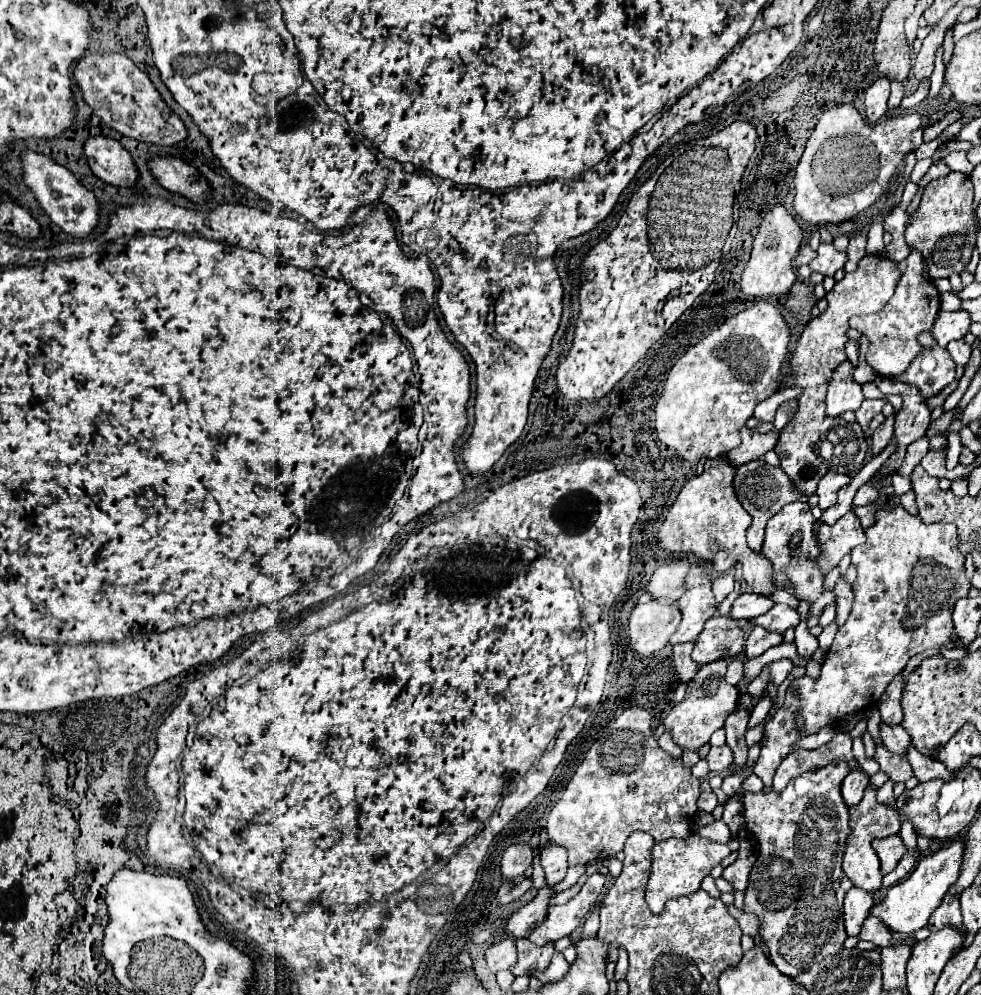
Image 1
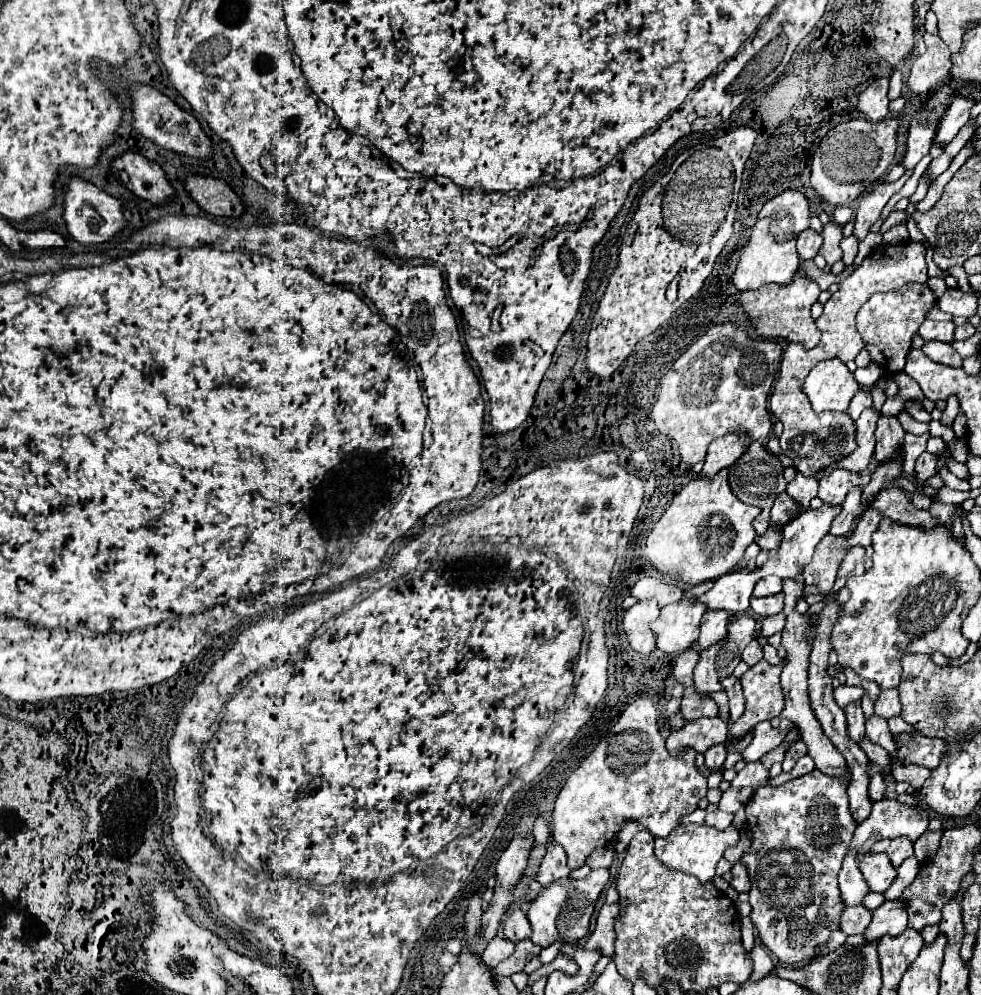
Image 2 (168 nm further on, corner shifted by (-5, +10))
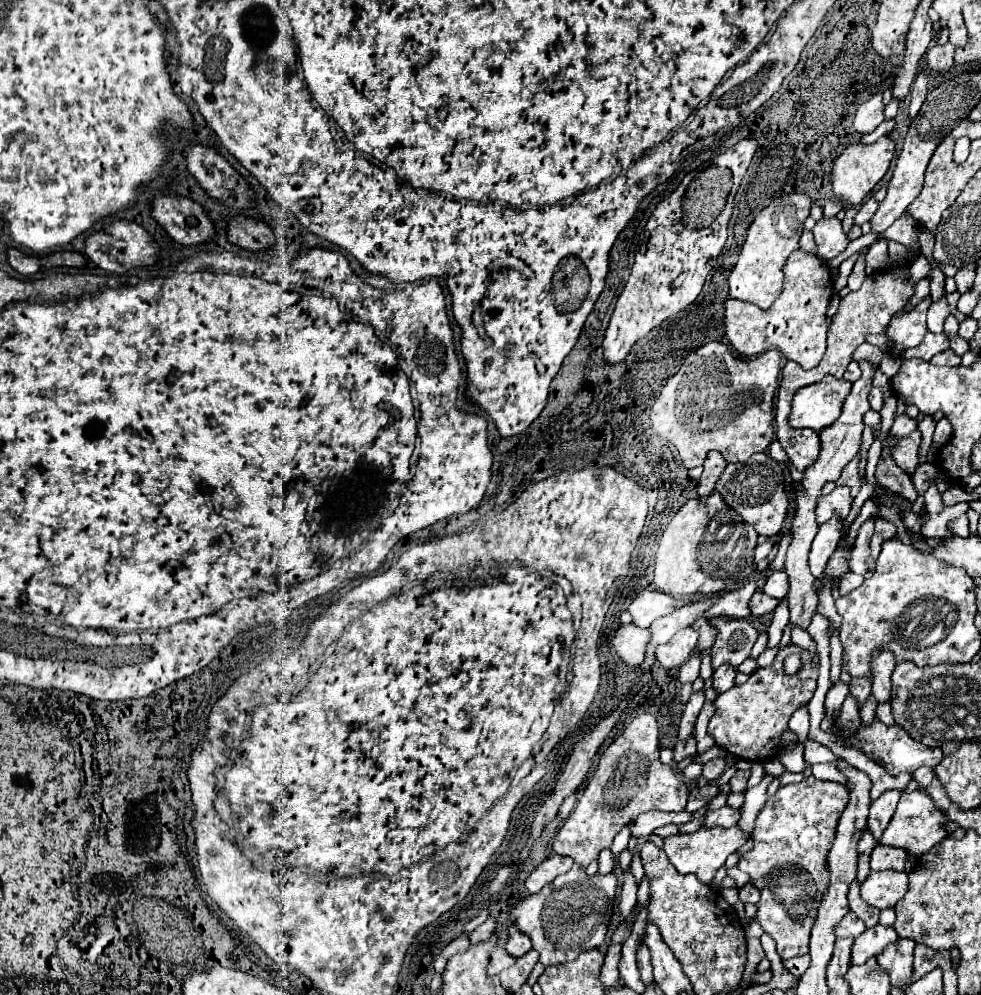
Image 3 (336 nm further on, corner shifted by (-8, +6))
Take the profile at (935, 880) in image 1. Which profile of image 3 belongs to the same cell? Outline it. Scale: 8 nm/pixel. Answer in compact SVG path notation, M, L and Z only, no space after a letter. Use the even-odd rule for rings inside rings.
M882 924L874 926L874 928L868 928L864 934L860 934L854 940L852 954L850 954L850 964L852 966L864 964L868 958L878 956L880 950L884 950L884 946L896 942L896 938L898 938L898 934L896 934L894 928L886 928Z

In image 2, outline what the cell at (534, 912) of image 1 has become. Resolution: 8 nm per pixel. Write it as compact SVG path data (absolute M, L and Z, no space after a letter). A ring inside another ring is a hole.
M515 910L507 916L507 920L503 922L503 932L505 932L505 938L509 938L511 942L519 942L519 940L525 940L531 936L531 924L529 924L529 918L523 910Z

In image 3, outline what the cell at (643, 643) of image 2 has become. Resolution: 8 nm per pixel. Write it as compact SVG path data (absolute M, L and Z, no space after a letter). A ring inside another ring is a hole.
M634 624L620 626L612 646L628 666L640 666L640 662L644 662L644 644L648 644L648 634L650 630L642 630Z

